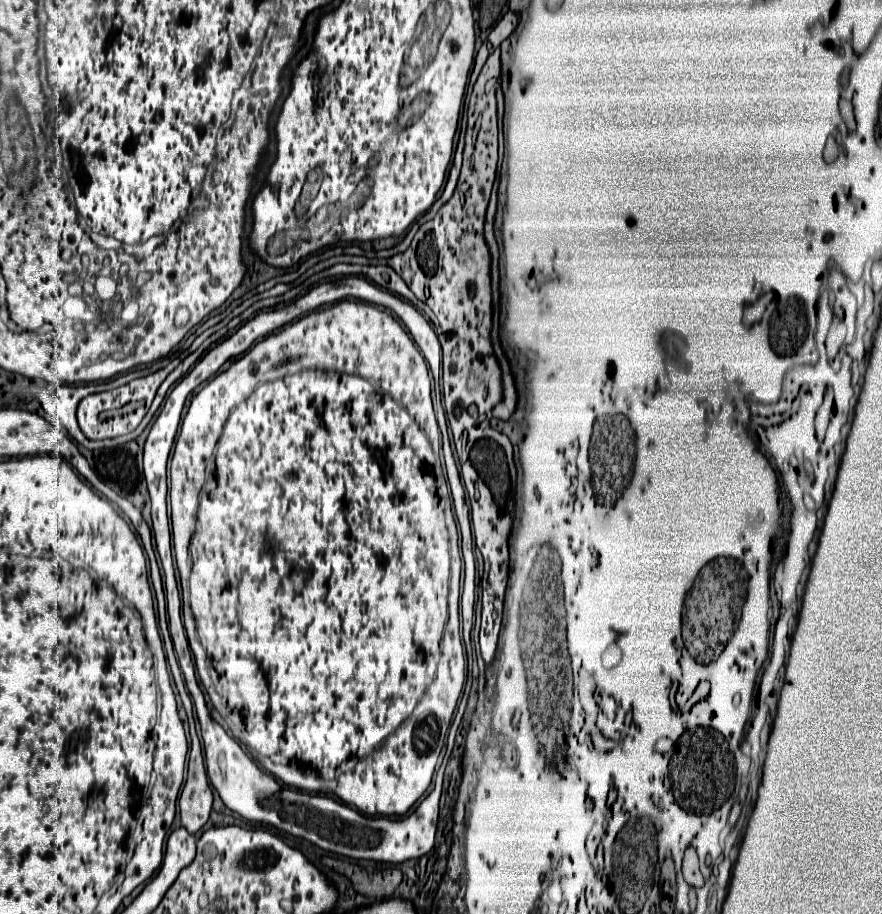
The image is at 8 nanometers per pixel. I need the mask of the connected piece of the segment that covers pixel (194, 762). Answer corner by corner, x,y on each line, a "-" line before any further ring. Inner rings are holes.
193,732
191,752
189,752
189,772
187,772
187,780
179,798
181,826
187,828
191,834
199,832
209,820
211,804
213,804
213,790
205,772
199,740

